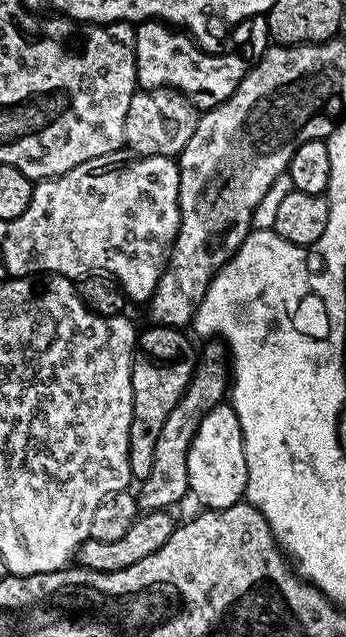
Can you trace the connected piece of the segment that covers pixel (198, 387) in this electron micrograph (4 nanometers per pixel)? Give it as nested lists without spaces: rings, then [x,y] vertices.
[[[210,343],[205,350],[200,353],[200,360],[194,366],[194,374],[176,407],[172,407],[172,412],[168,414],[168,419],[164,419],[164,427],[160,430],[160,435],[156,438],[156,452],[152,454],[152,471],[146,481],[141,482],[137,490],[138,508],[142,511],[149,510],[169,510],[181,499],[190,493],[188,483],[188,467],[186,466],[186,456],[190,450],[192,439],[208,411],[212,407],[223,404],[228,393],[228,353],[221,344]]]

